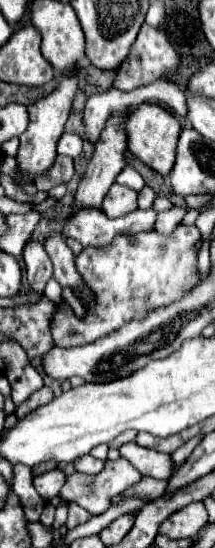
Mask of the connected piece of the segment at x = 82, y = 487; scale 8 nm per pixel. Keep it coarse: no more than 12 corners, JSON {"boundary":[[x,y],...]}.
{"boundary":[[125,458],[67,476],[63,500],[97,516],[143,476]]}

